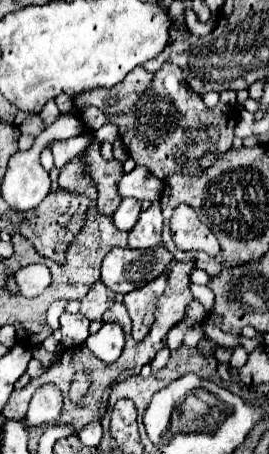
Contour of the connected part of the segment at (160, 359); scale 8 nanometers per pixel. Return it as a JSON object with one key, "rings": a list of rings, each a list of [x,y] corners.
{"rings":[[[166,346],[156,354],[150,363],[152,374],[160,371],[166,365],[169,360],[170,353],[170,349]]]}

